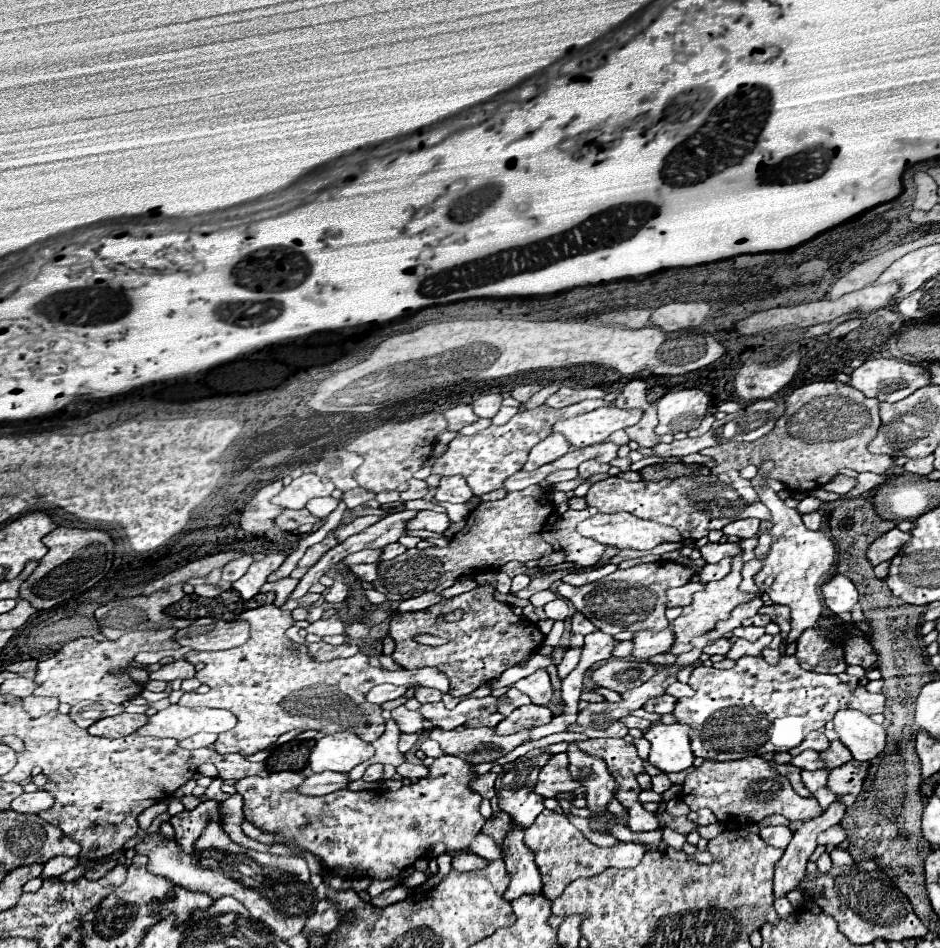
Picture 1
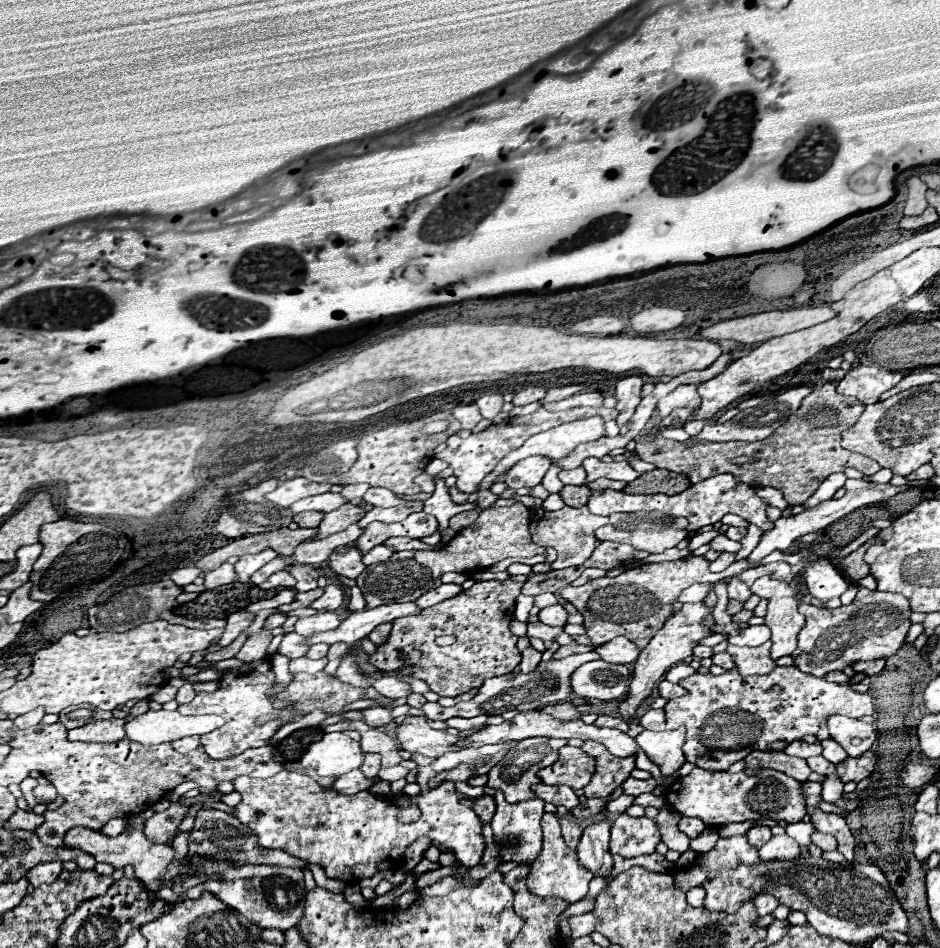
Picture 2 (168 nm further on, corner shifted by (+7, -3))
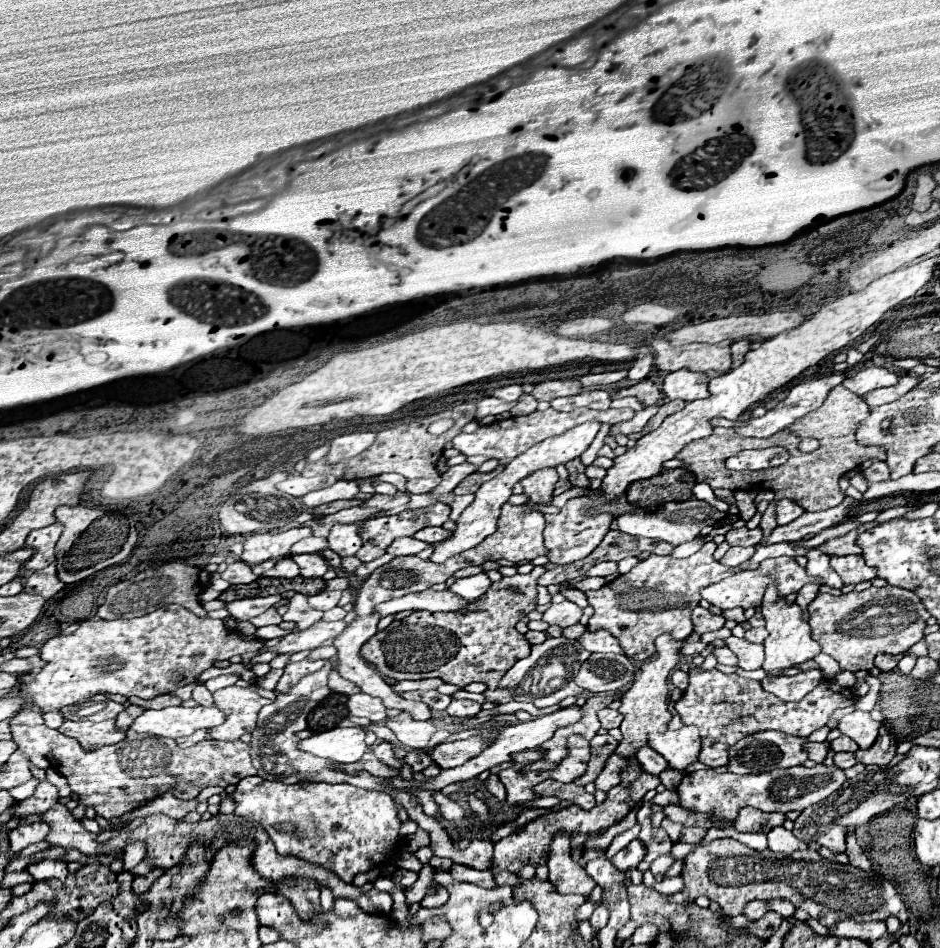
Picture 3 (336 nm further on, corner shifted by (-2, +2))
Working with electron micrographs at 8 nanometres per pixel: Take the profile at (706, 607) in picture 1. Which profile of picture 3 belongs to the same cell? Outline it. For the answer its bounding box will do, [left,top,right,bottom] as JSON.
[617,632,685,784]

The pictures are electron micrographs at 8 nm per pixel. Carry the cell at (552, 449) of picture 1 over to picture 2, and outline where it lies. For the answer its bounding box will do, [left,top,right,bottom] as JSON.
[506,457,552,489]

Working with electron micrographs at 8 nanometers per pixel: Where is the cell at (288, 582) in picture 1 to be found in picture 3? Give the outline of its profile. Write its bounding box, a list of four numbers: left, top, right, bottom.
[265,558,299,578]

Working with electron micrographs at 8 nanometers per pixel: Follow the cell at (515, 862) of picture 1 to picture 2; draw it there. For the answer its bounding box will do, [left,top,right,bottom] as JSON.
[490,791,544,865]

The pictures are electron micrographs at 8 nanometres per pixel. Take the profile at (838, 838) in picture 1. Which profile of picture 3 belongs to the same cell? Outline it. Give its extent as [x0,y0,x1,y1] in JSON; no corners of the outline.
[817,826,849,852]

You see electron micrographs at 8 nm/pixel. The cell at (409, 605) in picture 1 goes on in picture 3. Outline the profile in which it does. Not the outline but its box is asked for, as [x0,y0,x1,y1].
[451,574,491,600]

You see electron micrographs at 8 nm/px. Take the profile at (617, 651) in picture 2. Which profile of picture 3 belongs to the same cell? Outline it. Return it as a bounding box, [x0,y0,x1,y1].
[579,630,623,654]

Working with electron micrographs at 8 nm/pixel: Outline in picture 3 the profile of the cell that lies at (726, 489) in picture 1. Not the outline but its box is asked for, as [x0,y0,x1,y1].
[775,498,805,526]

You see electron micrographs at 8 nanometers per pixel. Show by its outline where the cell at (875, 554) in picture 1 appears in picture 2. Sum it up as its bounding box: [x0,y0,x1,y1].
[842,539,874,583]

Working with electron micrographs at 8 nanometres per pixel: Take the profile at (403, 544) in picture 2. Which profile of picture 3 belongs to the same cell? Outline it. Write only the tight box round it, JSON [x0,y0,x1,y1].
[413,528,451,544]

